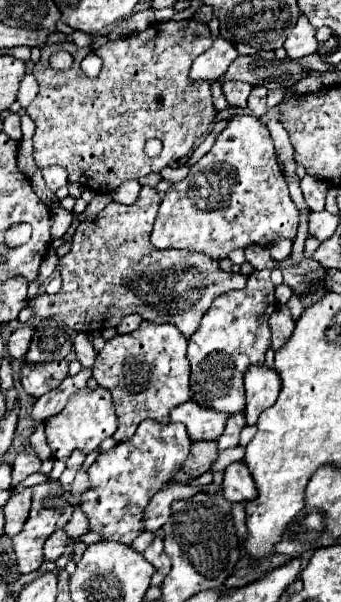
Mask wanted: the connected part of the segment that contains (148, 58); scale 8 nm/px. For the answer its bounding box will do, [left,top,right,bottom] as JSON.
[27,19,217,193]

